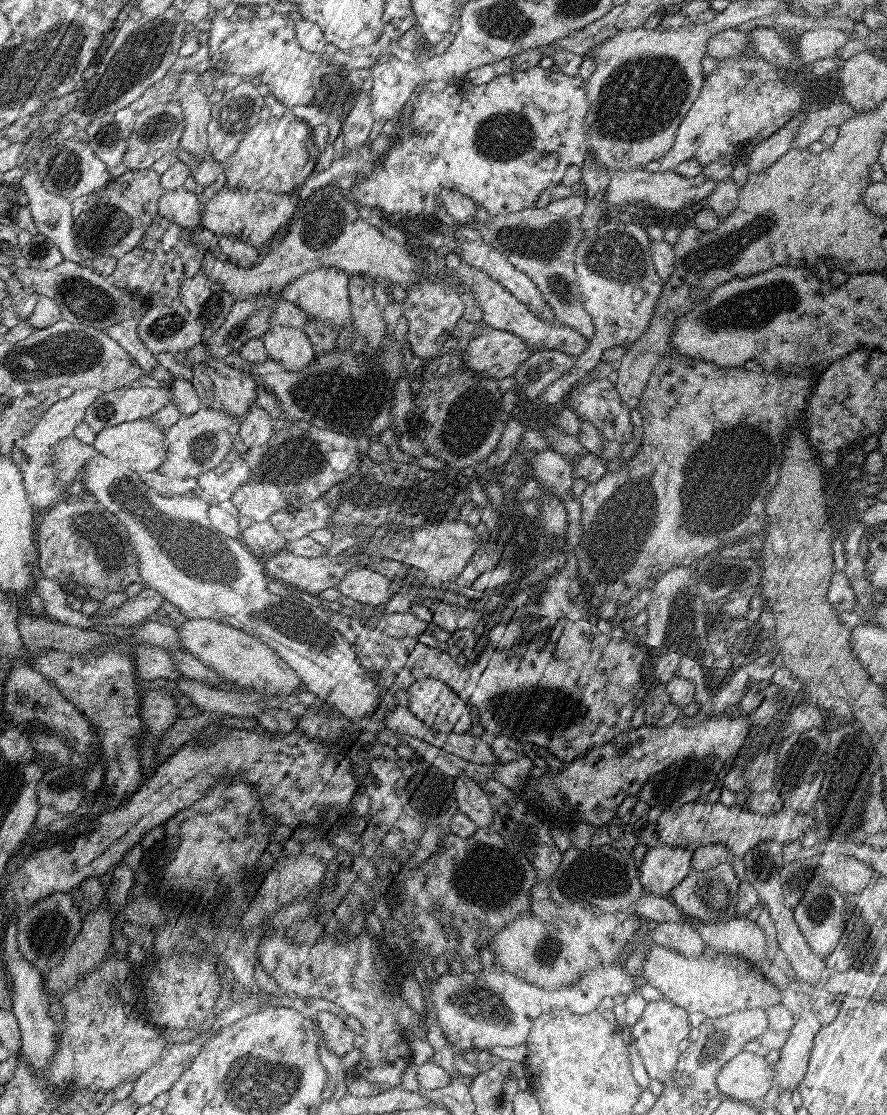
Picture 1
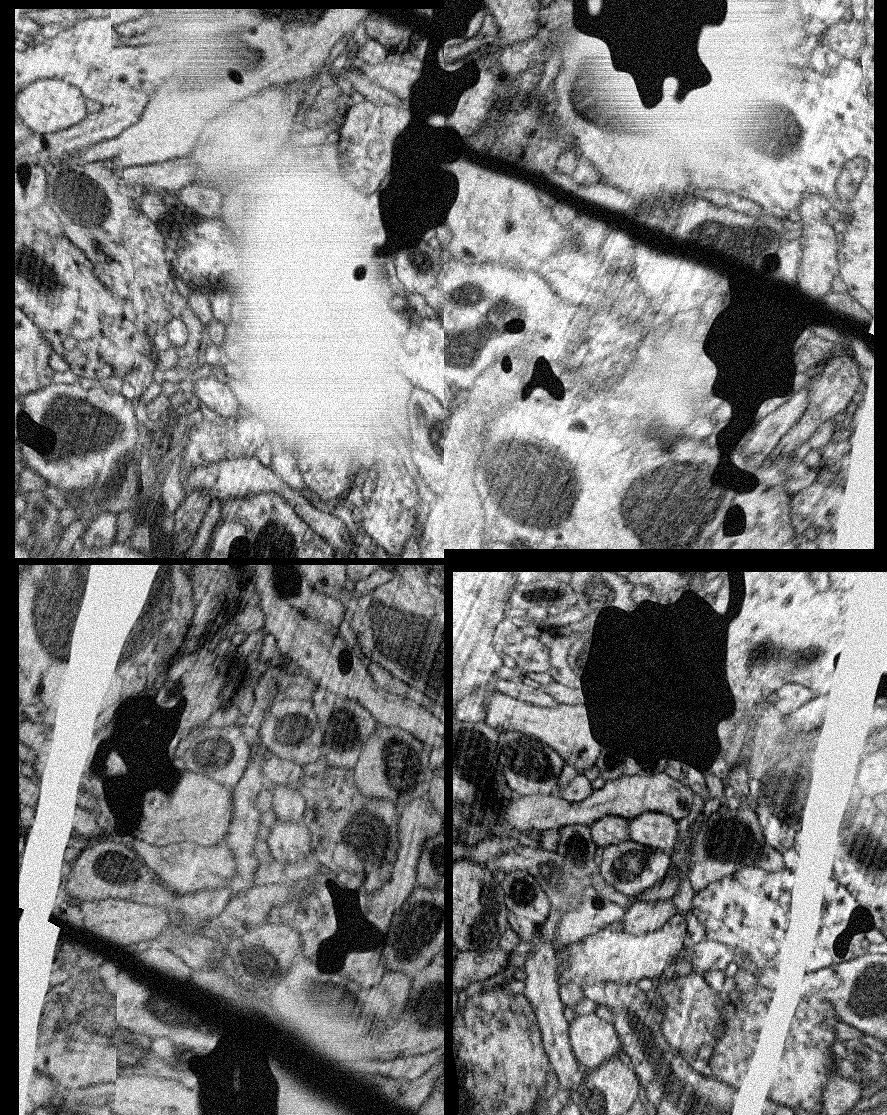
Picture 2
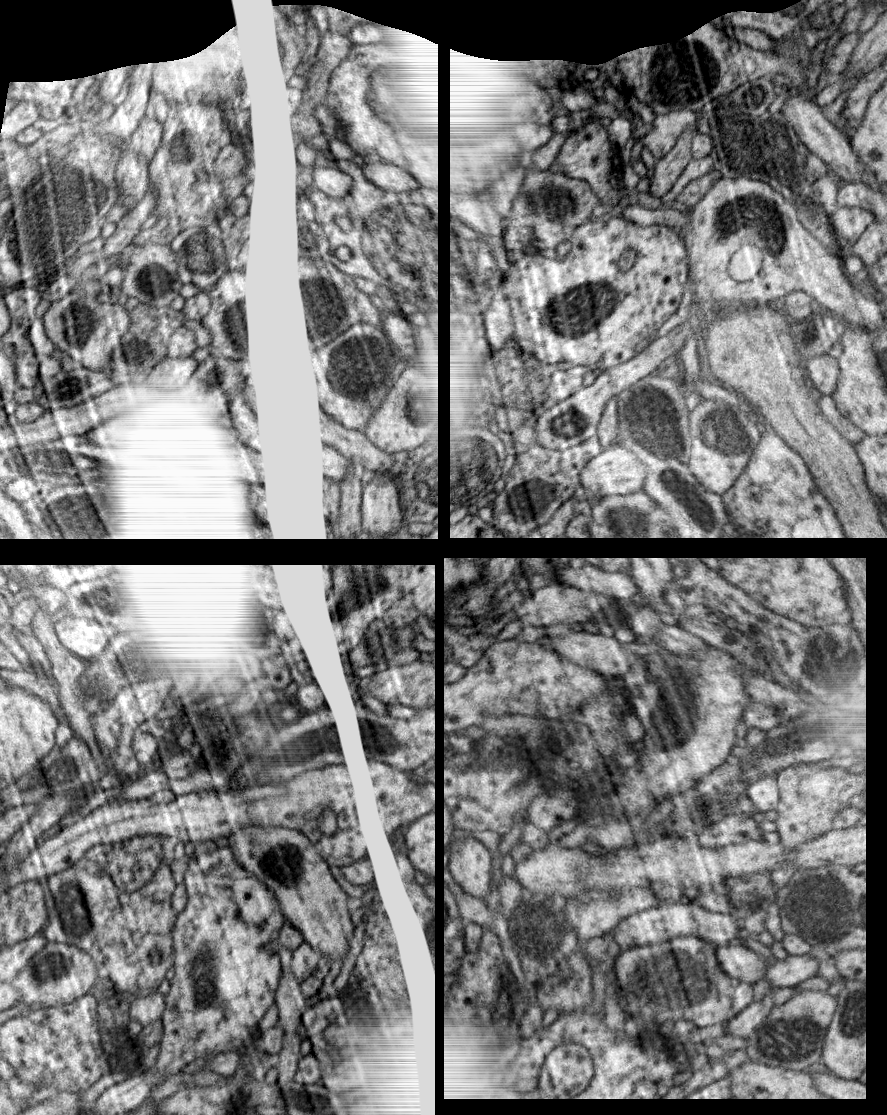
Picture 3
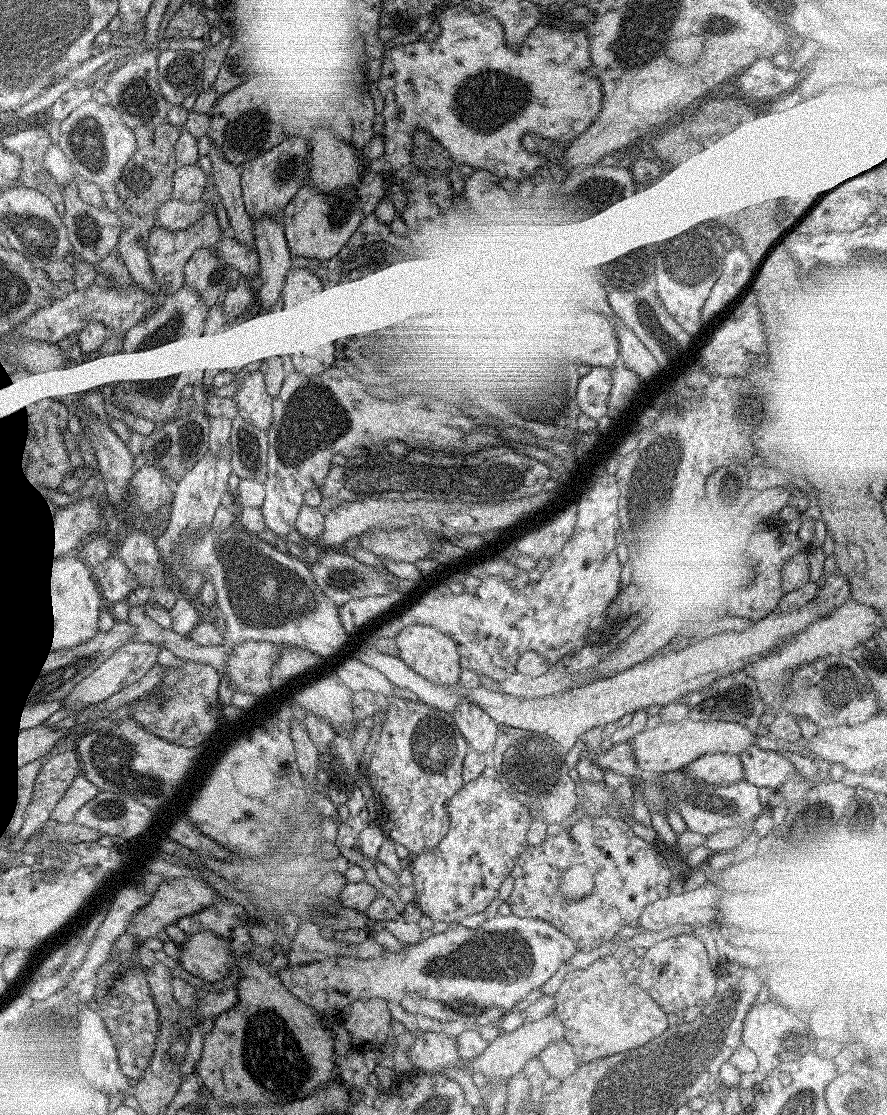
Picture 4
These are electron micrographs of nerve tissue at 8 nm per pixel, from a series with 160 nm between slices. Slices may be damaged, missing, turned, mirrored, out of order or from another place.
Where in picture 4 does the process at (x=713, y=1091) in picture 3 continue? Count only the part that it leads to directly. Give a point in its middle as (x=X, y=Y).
(x=693, y=907)

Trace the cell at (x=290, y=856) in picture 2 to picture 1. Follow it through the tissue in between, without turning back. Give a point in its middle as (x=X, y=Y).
(x=180, y=207)

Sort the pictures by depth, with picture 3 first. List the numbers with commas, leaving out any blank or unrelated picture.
3, 4, 2, 1

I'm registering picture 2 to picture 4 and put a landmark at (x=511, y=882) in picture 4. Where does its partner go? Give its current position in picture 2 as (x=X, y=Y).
(x=39, y=342)

